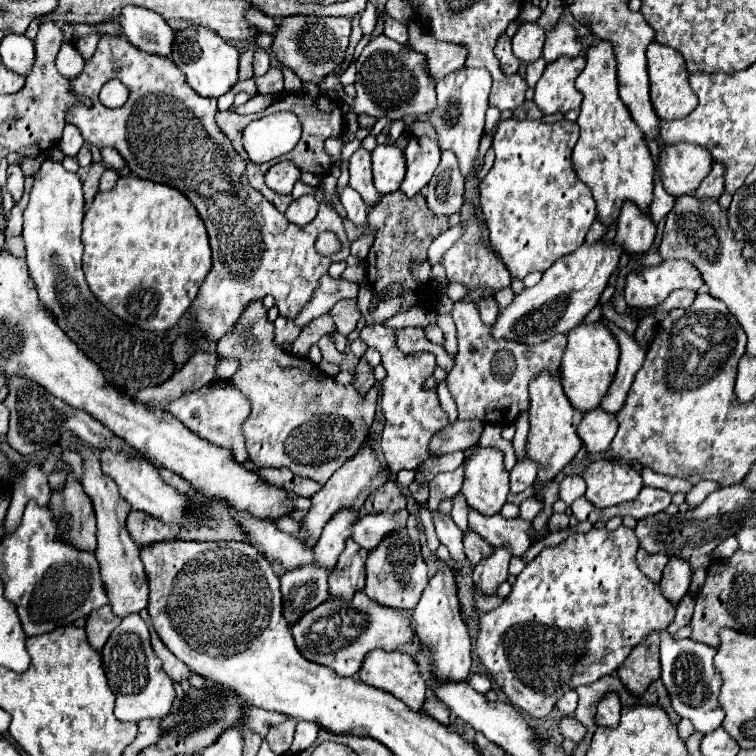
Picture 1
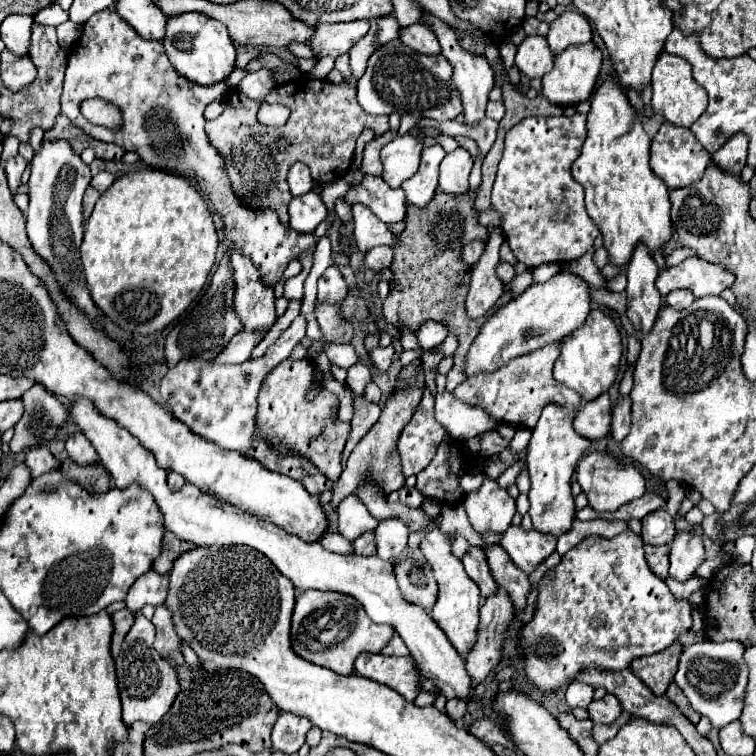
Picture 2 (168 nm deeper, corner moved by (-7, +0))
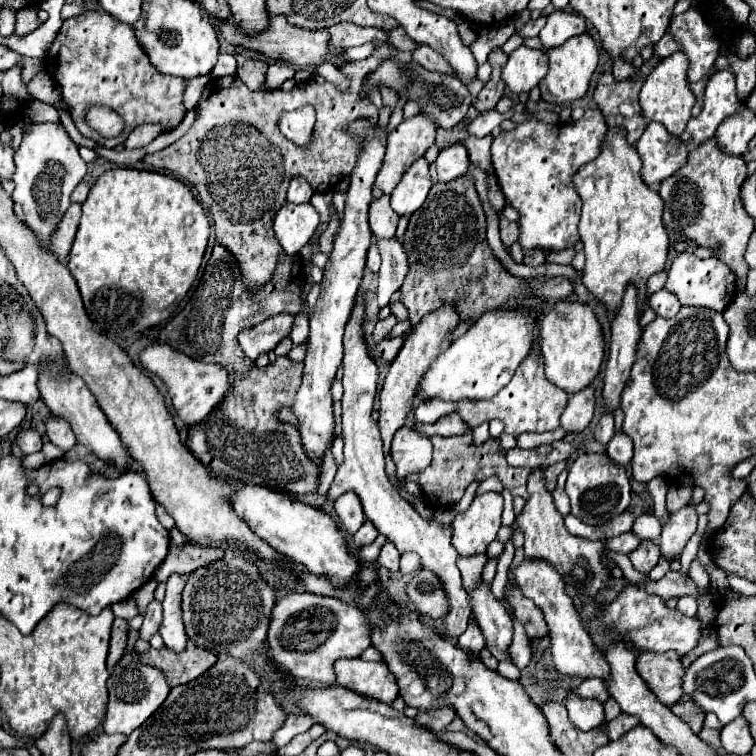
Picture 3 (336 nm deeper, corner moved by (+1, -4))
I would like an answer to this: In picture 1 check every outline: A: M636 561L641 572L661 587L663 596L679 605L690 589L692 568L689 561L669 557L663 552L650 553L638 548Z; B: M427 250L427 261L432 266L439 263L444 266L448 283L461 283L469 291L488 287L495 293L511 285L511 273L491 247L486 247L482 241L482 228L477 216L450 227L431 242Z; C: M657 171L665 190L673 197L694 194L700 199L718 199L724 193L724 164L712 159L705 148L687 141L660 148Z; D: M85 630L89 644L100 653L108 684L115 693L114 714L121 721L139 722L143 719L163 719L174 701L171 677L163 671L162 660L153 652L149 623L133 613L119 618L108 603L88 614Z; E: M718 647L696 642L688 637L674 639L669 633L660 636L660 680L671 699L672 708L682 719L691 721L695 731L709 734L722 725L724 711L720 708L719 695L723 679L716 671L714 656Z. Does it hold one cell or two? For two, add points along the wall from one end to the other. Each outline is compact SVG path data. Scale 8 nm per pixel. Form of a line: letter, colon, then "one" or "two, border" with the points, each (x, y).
A: two, border (670, 557), (666, 561), (658, 583)
B: two, border (464, 222), (461, 235), (444, 252), (440, 262)
C: two, border (714, 160), (711, 163), (710, 170), (702, 178), (694, 193)
D: two, border (122, 619), (112, 630), (100, 652)
E: one

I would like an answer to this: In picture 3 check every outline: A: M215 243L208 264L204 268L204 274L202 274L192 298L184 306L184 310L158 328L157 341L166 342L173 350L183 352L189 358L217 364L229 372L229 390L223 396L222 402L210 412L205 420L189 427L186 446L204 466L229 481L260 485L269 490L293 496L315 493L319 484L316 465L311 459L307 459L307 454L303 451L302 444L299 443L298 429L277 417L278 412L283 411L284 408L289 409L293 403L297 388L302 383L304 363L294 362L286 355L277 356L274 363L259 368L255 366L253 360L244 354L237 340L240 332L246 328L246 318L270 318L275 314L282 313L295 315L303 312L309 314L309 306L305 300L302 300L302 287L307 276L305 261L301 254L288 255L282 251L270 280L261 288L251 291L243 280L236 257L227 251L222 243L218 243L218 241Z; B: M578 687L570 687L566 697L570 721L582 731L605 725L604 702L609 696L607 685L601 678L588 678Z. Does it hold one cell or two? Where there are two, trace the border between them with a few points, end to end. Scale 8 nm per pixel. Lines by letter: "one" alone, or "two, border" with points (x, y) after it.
A: one
B: two, border (574, 688), (573, 690), (582, 697), (595, 699), (602, 705)

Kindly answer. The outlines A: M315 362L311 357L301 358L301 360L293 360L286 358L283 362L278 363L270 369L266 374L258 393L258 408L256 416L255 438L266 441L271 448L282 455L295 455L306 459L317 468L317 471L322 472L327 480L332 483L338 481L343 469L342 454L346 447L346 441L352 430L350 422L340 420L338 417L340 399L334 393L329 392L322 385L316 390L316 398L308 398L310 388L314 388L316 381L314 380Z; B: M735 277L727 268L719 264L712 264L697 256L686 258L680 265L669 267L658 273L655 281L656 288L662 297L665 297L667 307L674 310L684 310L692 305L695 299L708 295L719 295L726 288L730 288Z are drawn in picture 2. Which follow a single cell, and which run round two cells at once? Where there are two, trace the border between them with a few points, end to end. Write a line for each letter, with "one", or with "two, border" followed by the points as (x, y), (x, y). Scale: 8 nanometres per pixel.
A: one
B: two, border (665, 297), (671, 290), (685, 288), (695, 298)

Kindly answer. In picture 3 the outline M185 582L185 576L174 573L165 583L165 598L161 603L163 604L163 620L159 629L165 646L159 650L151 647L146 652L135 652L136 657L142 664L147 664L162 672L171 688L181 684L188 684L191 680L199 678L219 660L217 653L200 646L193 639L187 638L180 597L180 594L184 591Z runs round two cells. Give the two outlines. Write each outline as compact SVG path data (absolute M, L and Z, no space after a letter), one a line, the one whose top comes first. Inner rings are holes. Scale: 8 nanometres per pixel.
M171 575L165 583L165 598L163 604L163 620L160 623L159 633L165 646L182 652L186 647L187 634L185 632L180 594L184 591L185 576Z
M187 638L182 652L174 652L167 646L159 650L149 649L142 653L135 652L136 657L142 664L162 672L171 688L199 678L219 660L217 653L200 646L191 638Z

